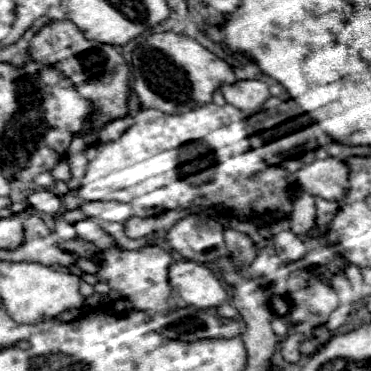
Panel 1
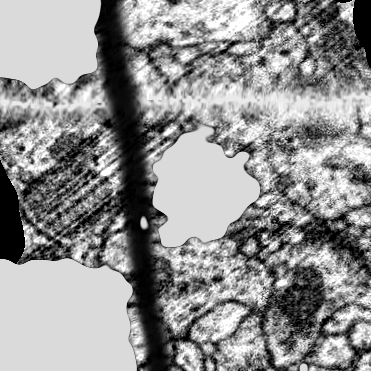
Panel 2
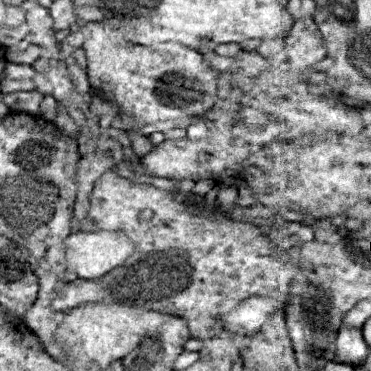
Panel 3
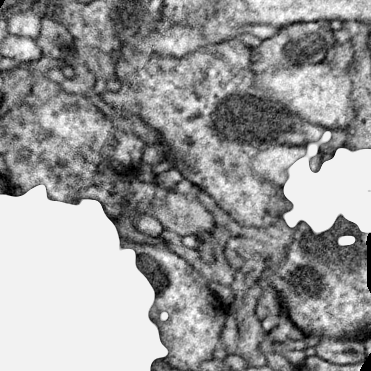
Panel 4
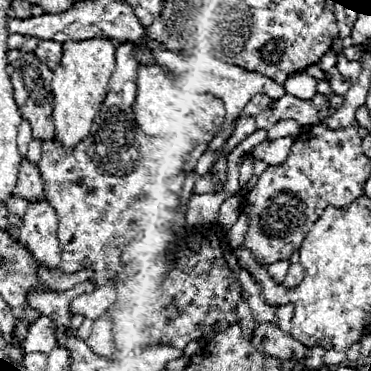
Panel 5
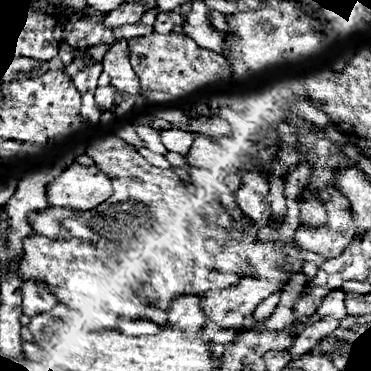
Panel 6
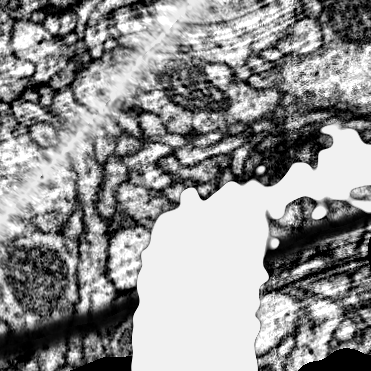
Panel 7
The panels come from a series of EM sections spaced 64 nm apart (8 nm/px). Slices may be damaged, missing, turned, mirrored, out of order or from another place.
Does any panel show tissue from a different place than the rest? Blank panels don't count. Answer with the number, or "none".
1

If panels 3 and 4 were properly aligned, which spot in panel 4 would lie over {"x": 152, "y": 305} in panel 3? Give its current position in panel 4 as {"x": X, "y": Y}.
{"x": 271, "y": 95}

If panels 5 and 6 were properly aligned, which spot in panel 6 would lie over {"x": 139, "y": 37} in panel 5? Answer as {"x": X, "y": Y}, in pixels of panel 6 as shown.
{"x": 10, "y": 204}

